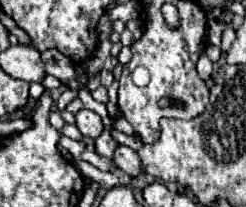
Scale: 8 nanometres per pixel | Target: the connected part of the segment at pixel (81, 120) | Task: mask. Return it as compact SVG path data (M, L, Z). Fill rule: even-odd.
M81 109L75 117L77 117L77 129L83 135L87 135L91 139L97 139L103 133L103 123L101 123L101 117L97 113Z

